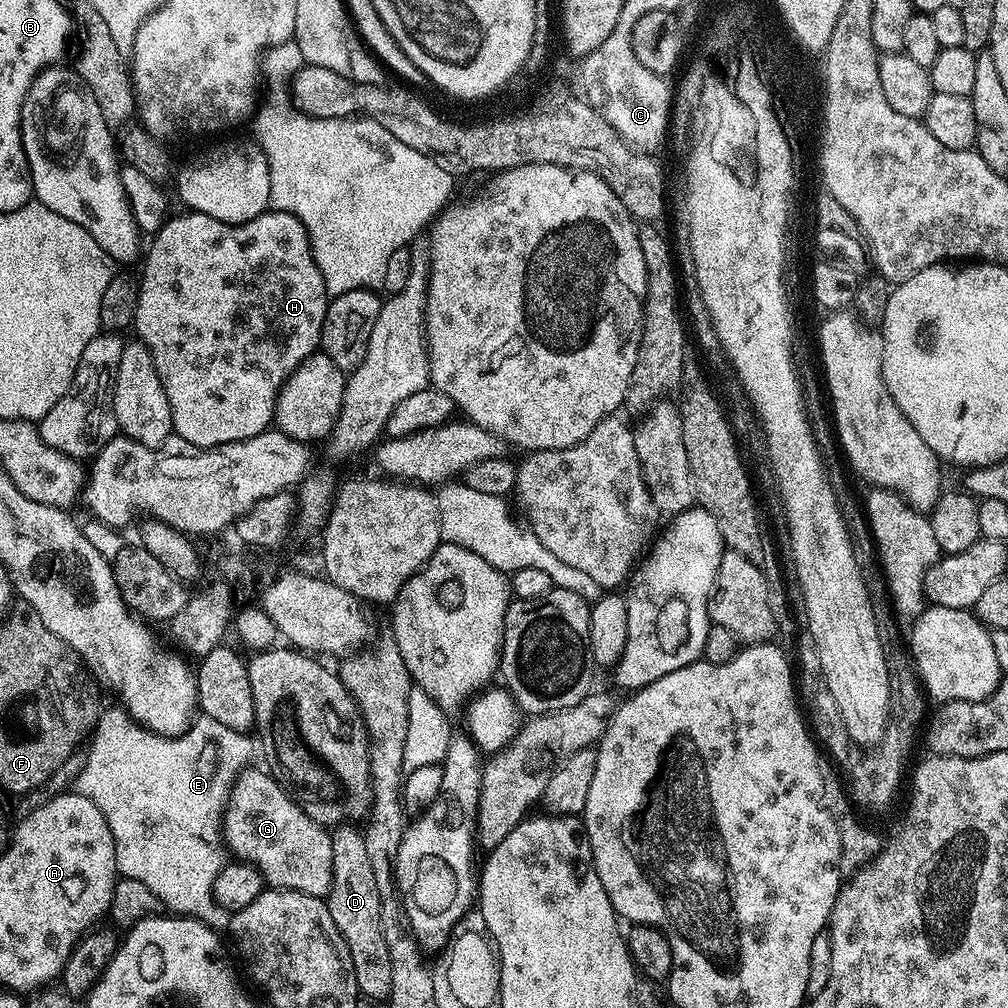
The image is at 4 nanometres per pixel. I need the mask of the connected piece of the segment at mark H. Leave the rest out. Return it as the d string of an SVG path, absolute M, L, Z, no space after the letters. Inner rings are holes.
M184 210L181 216L165 219L163 226L151 237L152 245L147 245L144 260L144 276L139 277L140 293L138 294L138 310L134 332L137 332L139 343L145 344L154 358L154 366L158 370L158 378L166 390L166 398L170 402L172 430L199 448L222 448L246 438L254 438L258 434L269 431L276 418L276 403L280 391L299 364L320 346L322 322L326 318L329 295L326 282L322 278L322 270L314 262L314 254L310 246L310 238L306 226L294 214L269 210L253 220L241 224L227 224L218 218L210 218L201 212Z

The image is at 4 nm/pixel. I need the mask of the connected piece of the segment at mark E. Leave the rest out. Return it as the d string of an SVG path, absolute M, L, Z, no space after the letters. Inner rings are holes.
M105 707L101 711L100 719L97 720L95 729L90 736L92 749L86 752L84 768L74 781L75 791L79 792L81 796L90 798L94 802L94 806L98 806L98 810L102 810L102 814L110 826L110 834L114 838L116 871L121 877L134 878L134 882L144 883L150 891L158 894L158 898L164 903L164 907L169 913L177 916L190 916L192 919L201 920L206 926L217 930L227 929L232 923L233 913L222 907L216 901L216 895L214 894L214 882L226 863L226 857L224 857L224 852L226 856L226 844L222 839L222 821L226 809L229 807L233 789L237 786L237 780L241 773L249 767L250 761L248 759L252 756L252 744L254 748L253 737L251 740L251 735L238 730L230 730L230 726L222 726L222 722L214 722L214 718L203 714L197 715L188 725L188 730L183 732L181 736L159 736L156 732L141 726L123 707L115 707Z

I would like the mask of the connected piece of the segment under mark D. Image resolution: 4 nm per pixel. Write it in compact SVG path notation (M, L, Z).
M342 826L331 833L334 846L334 878L326 903L338 934L350 950L350 962L354 962L354 978L358 978L361 997L387 1001L390 984L390 950L386 950L386 934L382 934L382 910L378 898L378 885L374 883L374 870L366 854L366 842L359 831Z

